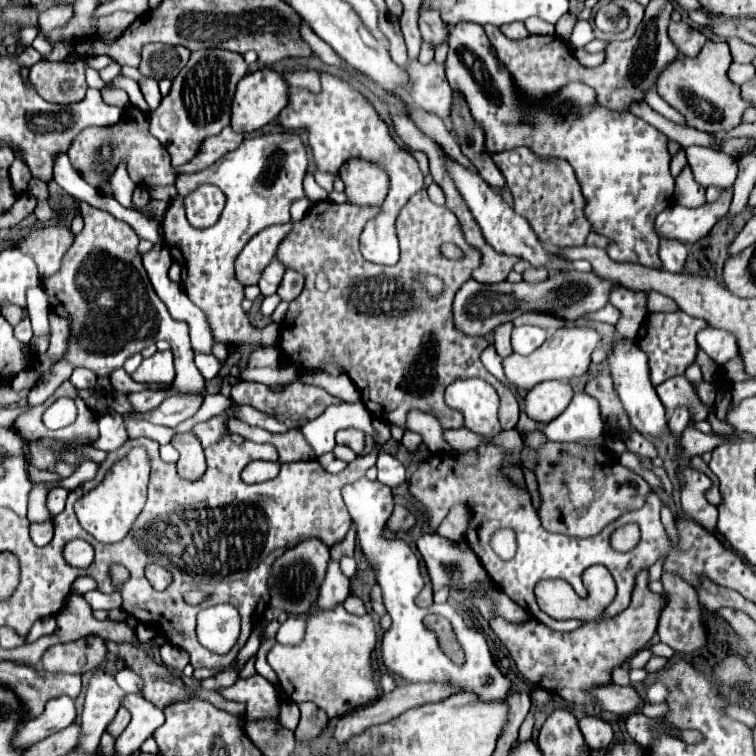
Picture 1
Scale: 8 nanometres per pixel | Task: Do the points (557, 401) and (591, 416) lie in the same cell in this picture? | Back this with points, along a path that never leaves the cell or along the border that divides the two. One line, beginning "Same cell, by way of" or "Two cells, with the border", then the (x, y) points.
Two cells, with the border (543, 424), (550, 423), (553, 419), (555, 419), (555, 417), (558, 417), (565, 409), (567, 409), (576, 391)

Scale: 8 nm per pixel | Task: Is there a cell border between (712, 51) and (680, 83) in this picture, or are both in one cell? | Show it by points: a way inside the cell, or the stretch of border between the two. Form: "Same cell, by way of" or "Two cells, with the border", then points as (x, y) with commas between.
Same cell, by way of (704, 75)

